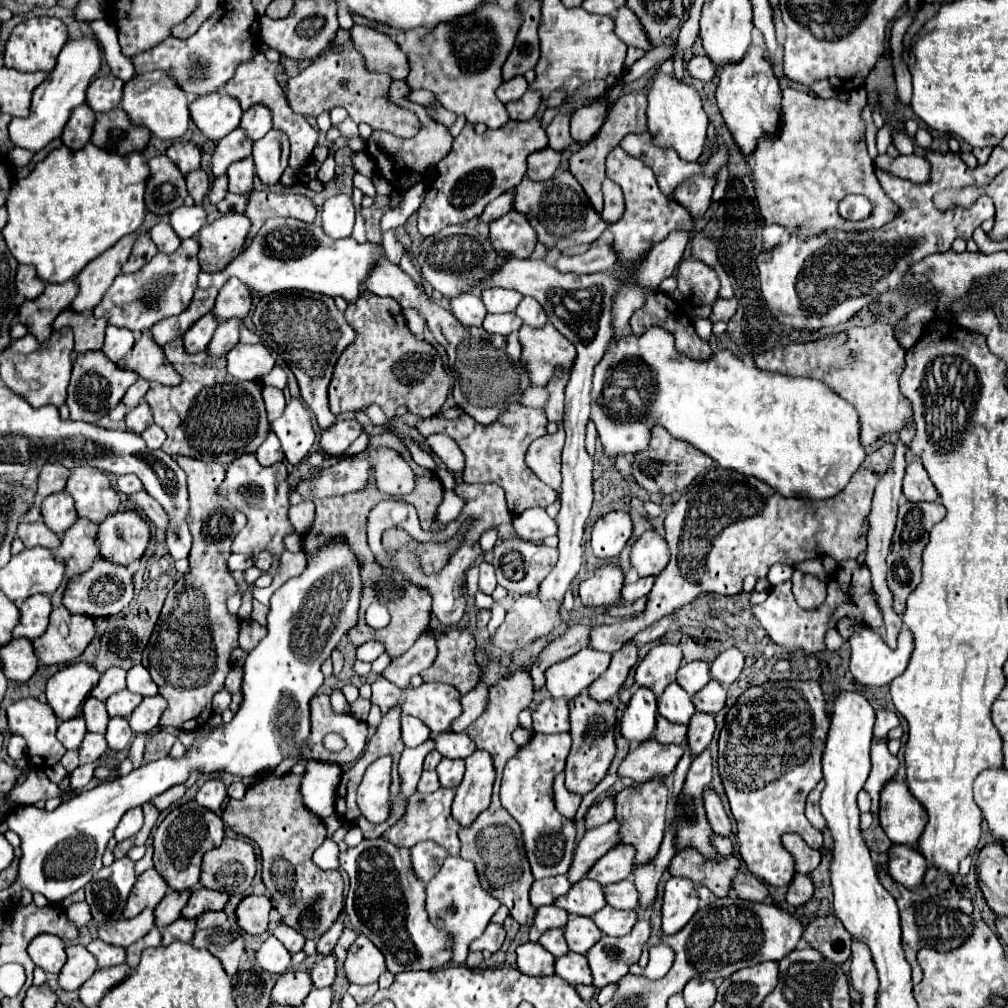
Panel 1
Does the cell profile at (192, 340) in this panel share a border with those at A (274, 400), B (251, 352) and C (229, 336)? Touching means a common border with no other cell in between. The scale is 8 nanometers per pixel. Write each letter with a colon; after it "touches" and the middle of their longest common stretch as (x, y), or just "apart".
A: apart
B: apart
C: touches (211, 337)

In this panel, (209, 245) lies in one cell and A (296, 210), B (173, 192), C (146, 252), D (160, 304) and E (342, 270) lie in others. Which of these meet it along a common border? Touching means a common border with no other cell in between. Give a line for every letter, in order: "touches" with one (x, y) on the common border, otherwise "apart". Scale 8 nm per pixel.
A: touches (249, 225)
B: apart
C: apart
D: touches (197, 253)
E: touches (227, 265)

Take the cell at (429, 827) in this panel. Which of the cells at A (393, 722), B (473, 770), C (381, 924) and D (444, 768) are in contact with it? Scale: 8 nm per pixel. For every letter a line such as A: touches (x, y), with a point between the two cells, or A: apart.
A: touches (398, 820)
B: touches (451, 811)
C: touches (394, 844)
D: touches (447, 787)

